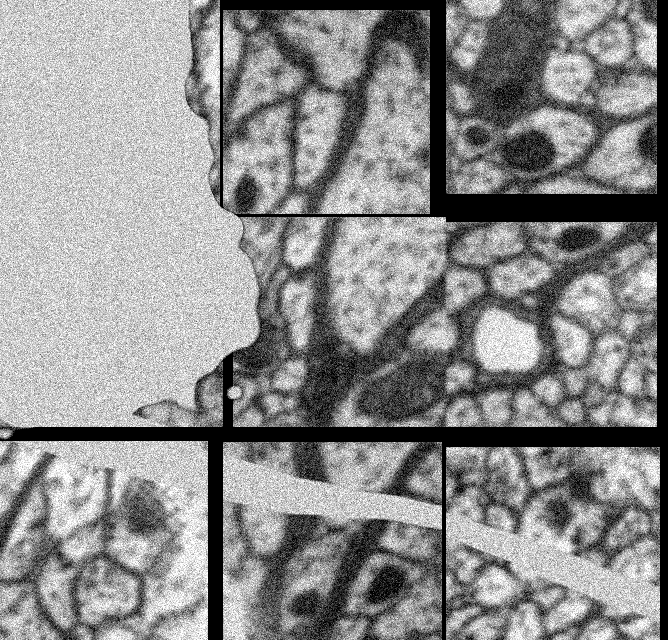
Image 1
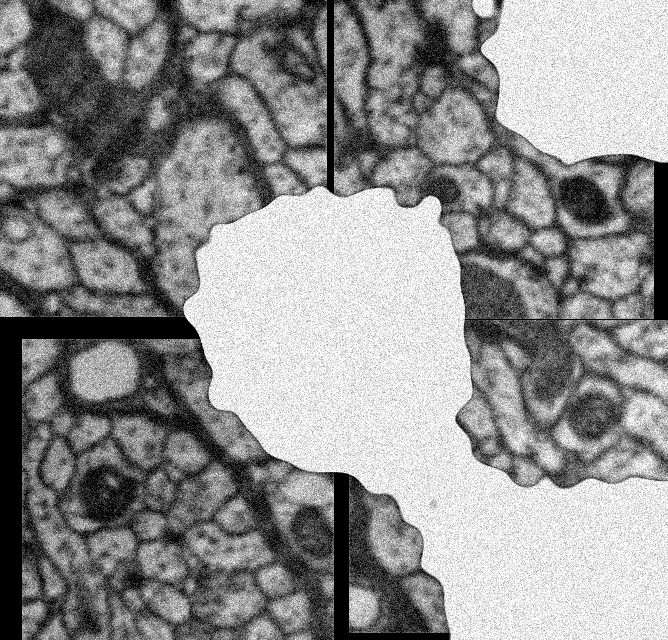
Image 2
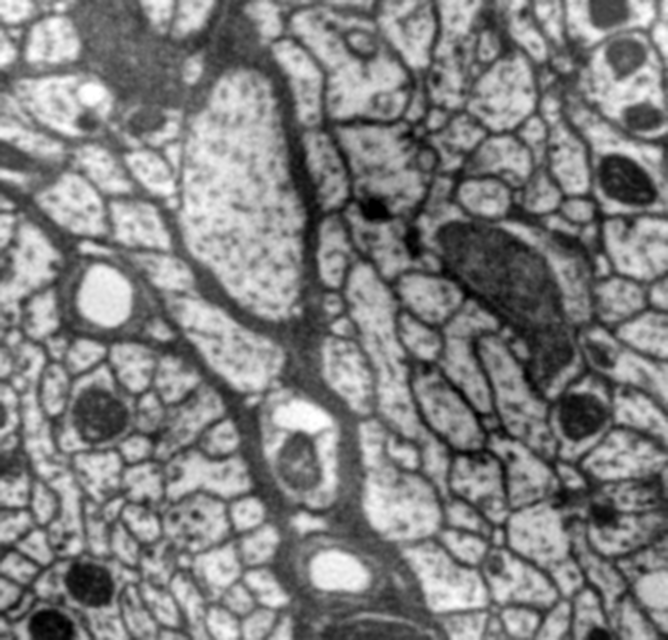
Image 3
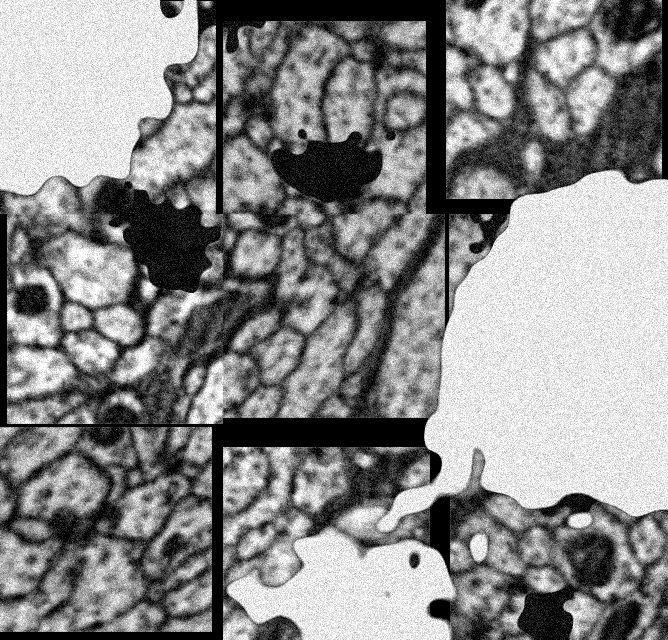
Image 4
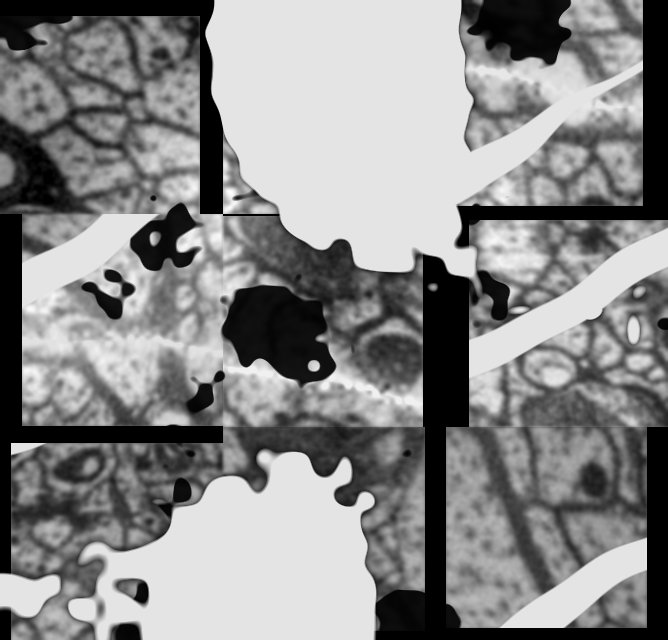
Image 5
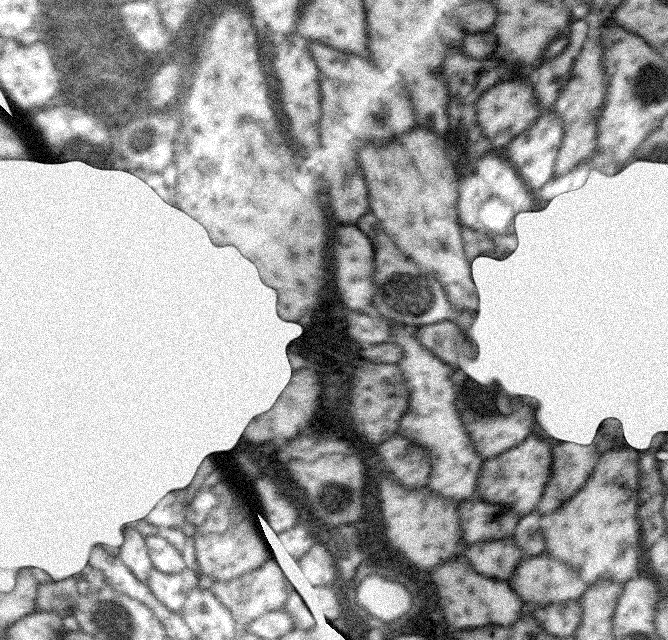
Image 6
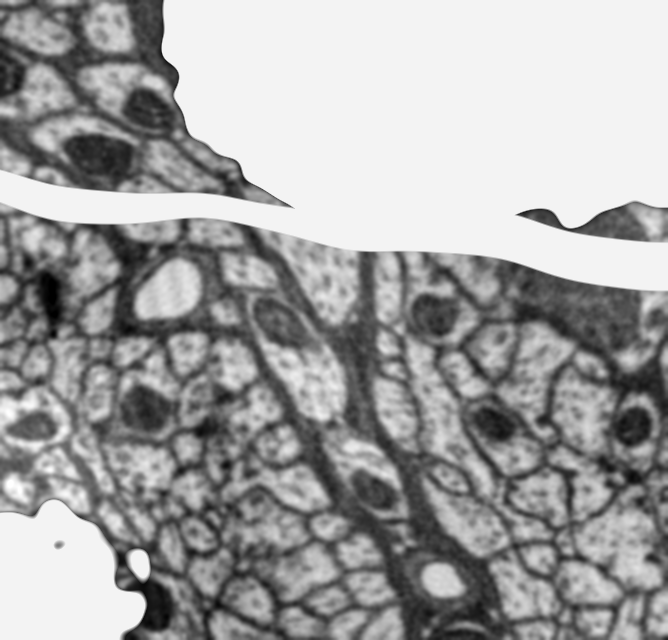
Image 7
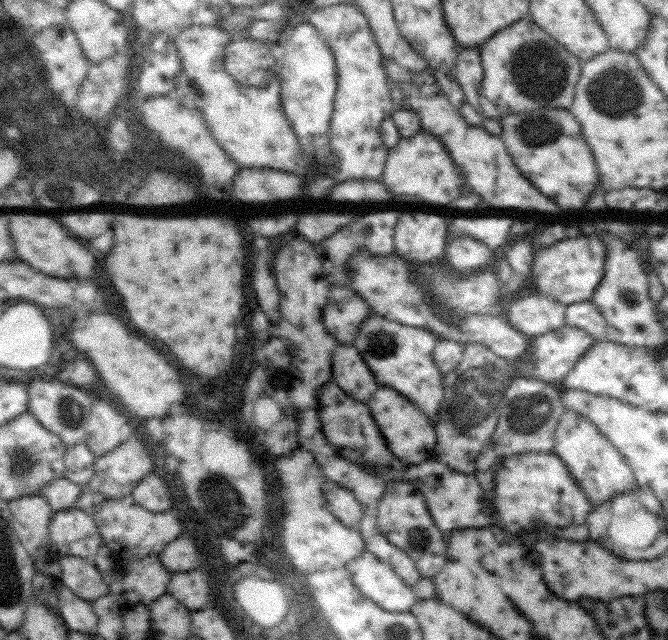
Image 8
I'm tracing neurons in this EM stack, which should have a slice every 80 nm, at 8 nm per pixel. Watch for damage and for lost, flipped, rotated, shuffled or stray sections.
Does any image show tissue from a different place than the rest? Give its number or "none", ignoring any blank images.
none

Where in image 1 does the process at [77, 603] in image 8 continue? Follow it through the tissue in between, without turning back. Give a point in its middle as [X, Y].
[524, 626]

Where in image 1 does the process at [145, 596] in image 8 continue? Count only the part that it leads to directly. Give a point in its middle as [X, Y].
[418, 615]

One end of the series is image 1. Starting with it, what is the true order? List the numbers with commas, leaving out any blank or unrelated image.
1, 6, 7, 5, 3, 2, 4, 8

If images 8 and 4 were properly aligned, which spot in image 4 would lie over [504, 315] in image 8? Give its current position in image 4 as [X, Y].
[156, 331]

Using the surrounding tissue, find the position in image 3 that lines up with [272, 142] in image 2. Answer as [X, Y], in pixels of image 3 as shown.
[313, 108]

